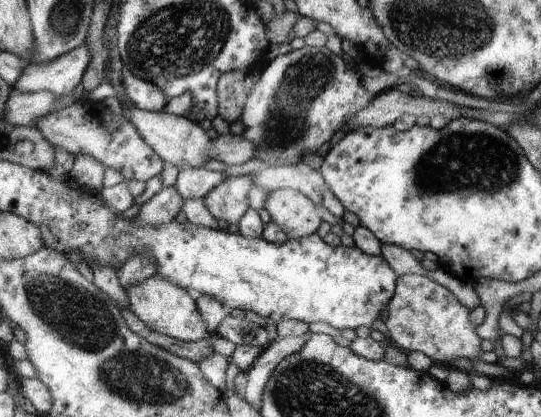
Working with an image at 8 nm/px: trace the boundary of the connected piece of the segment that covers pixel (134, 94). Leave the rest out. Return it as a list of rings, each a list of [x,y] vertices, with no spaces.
[[[126,70],[123,75],[129,99],[135,105],[152,112],[163,112],[167,109],[170,97],[156,83],[138,78]]]

